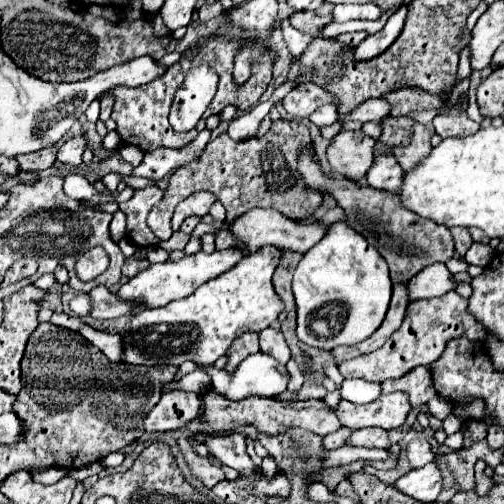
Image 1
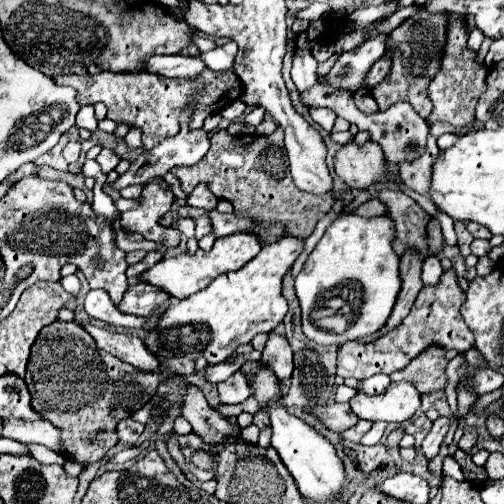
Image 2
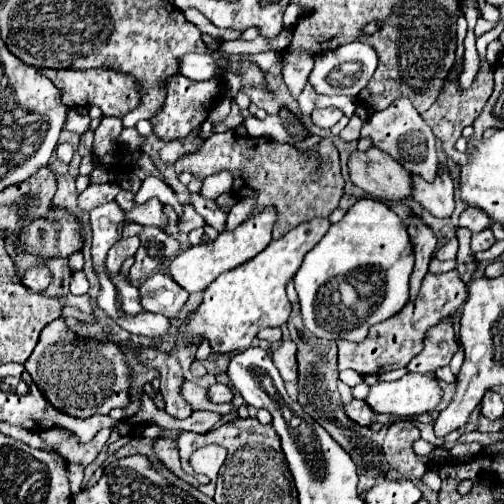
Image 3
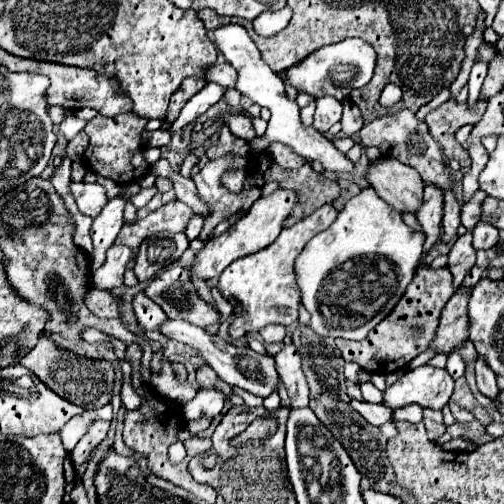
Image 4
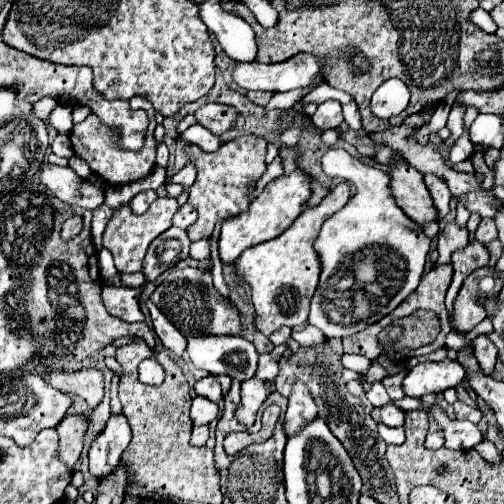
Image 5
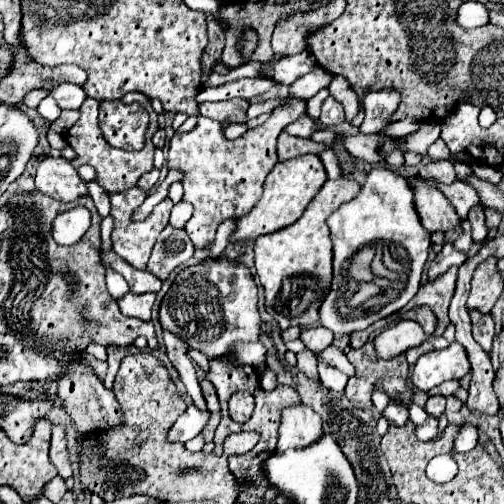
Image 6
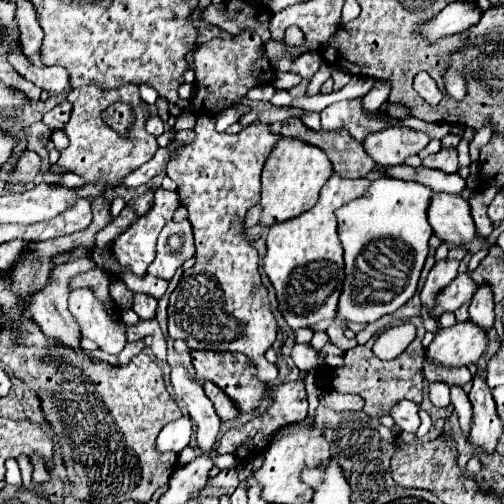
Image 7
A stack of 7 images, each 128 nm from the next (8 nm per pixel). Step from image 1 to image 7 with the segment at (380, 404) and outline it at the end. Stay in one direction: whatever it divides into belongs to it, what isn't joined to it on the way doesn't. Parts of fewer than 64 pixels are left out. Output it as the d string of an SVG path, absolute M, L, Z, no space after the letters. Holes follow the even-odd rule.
M456 324L452 328L442 328L424 350L424 356L428 362L442 368L470 366L482 356L486 342L486 332L480 332L476 324Z

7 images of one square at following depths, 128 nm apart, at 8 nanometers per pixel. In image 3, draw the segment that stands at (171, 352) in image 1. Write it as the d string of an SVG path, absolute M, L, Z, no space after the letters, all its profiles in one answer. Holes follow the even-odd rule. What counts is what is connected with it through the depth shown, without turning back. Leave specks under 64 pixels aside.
M312 220L312 224L300 224L280 240L272 240L258 256L242 266L220 274L204 292L202 302L190 314L184 340L188 346L200 346L208 342L214 352L240 352L250 346L262 328L282 326L290 316L290 300L286 296L286 282L300 268L306 252L326 234L328 220Z

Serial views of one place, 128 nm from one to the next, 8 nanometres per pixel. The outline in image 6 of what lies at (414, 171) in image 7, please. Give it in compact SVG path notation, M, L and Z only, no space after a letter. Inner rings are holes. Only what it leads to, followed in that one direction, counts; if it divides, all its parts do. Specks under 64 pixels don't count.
M456 180L454 184L450 184L448 188L444 188L444 184L436 184L436 182L430 182L432 186L440 188L444 192L444 196L448 198L448 202L456 208L456 214L460 216L460 220L464 220L470 212L470 208L478 206L480 200L476 196L476 192L472 192L472 188L468 188L468 184Z

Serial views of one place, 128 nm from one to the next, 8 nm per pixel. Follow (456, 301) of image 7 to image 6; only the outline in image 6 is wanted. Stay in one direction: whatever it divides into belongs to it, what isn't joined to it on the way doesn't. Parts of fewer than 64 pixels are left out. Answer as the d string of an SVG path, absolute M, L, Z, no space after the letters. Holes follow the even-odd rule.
M450 268L444 272L444 276L438 276L436 280L422 284L418 294L405 306L405 312L410 308L424 306L424 304L428 304L434 310L434 314L438 316L438 326L434 330L434 336L442 336L446 326L450 324L448 300L452 298L452 288L456 284L456 272L458 268Z

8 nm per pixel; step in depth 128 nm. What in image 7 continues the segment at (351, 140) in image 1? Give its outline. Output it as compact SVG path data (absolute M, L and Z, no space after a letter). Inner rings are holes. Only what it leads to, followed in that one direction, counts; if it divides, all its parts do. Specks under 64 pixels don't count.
M434 192L428 204L428 222L434 234L452 246L464 246L476 236L468 202L456 194Z

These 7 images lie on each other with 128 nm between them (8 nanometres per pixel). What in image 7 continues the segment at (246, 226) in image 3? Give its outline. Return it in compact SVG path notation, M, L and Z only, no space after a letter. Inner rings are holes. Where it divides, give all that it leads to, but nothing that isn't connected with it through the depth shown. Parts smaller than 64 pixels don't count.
M280 136L280 144L274 148L272 156L266 160L262 170L262 214L258 224L274 226L310 210L318 200L320 188L330 176L332 164L318 148L310 148L310 144Z

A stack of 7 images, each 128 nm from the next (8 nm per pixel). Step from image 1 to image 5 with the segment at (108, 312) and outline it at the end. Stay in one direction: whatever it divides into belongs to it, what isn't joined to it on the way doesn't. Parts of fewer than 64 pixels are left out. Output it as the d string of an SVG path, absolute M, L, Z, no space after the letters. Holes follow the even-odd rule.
M184 268L178 272L170 272L152 292L150 300L180 328L182 334L188 332L212 332L216 336L224 334L234 334L238 336L240 332L240 314L238 310L230 304L230 300L224 300L214 284L212 284L212 274L208 270L198 270L198 268Z

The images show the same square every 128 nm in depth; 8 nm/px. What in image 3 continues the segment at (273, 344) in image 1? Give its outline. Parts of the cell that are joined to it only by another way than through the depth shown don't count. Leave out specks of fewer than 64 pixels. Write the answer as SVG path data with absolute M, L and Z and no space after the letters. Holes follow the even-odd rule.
M282 340L282 344L278 348L274 348L270 356L272 356L274 366L280 370L280 376L284 378L284 382L296 382L298 380L296 344L292 344L290 340Z

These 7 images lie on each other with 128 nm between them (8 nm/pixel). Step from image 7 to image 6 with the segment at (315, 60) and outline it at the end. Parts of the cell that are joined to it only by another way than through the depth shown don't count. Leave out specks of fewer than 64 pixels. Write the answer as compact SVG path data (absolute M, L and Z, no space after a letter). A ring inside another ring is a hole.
M304 50L300 54L286 56L282 60L278 60L276 64L270 64L270 66L264 64L256 76L270 78L276 84L292 84L300 76L308 74L312 68L314 68L314 56Z

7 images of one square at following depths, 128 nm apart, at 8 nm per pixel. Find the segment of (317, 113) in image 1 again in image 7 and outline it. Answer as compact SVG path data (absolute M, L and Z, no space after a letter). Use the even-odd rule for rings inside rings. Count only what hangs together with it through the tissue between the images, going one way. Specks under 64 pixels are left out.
M342 100L342 102L330 104L320 112L320 116L322 116L324 130L336 130L342 126L348 126L350 134L358 142L364 140L364 136L394 124L384 120L380 114L366 114L360 106L360 100Z

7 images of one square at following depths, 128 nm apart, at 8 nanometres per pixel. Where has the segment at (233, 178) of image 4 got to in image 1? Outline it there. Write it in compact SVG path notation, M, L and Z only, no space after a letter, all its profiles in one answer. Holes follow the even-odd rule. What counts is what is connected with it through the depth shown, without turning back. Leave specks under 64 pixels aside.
M194 192L192 196L188 196L186 200L182 200L176 210L174 210L174 216L172 216L172 230L180 230L182 222L188 218L188 216L206 216L210 212L210 206L216 202L216 196L212 192Z

